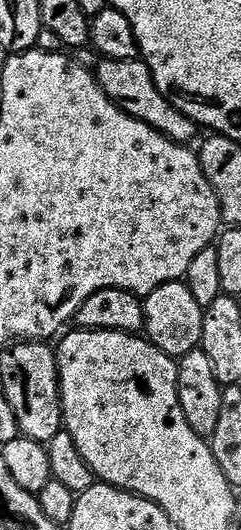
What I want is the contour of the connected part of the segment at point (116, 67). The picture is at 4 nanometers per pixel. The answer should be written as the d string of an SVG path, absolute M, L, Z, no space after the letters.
M101 58L96 62L98 63L97 68L95 67L97 84L115 106L119 106L136 120L142 120L144 124L149 124L156 132L163 133L167 139L174 140L176 144L189 146L194 143L193 139L195 139L194 141L198 139L199 125L191 118L187 118L187 114L183 114L183 110L170 104L168 98L159 90L159 86L155 86L155 78L149 67L145 65L144 60L140 58L136 60Z

